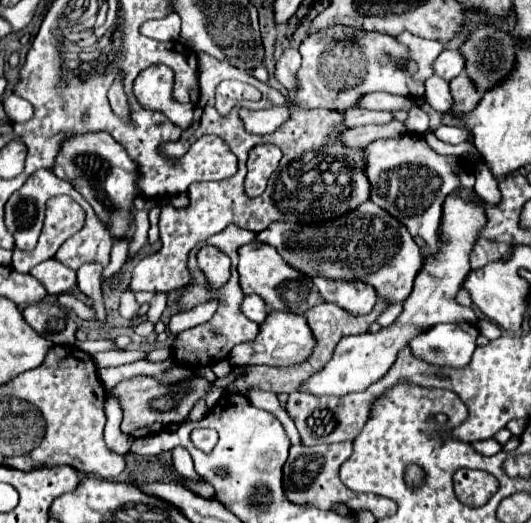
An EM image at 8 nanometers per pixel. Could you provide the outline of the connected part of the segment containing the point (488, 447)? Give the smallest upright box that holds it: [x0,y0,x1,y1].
[472,438,502,456]

